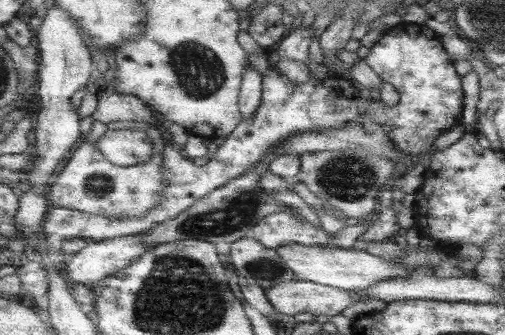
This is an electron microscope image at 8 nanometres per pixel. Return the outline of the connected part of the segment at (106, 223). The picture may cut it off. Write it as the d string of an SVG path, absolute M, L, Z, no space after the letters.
M402 22L398 28L388 30L384 38L374 48L370 48L370 54L364 60L382 76L386 84L392 84L396 88L402 98L396 108L382 110L382 104L378 100L366 104L366 100L358 96L360 92L354 88L354 84L342 80L340 76L330 76L324 80L310 78L304 86L298 86L288 80L288 76L284 76L276 66L270 66L264 76L264 98L256 118L242 122L226 138L226 142L218 146L218 152L210 162L194 162L186 158L182 150L174 146L172 134L164 132L166 140L170 142L170 146L166 148L170 186L166 188L166 196L160 208L156 208L154 212L150 212L150 216L144 216L142 220L112 220L108 216L76 212L70 208L52 208L42 232L44 250L60 250L62 244L72 238L82 238L88 244L96 244L122 236L140 236L142 232L152 230L162 222L178 218L198 200L210 196L216 188L222 188L232 180L240 178L244 172L256 168L278 144L300 132L314 132L320 128L344 128L350 122L374 118L378 124L384 126L394 144L398 144L398 148L402 148L406 156L414 156L434 150L434 140L464 120L464 78L458 76L454 60L446 52L442 38L430 34L424 24L408 26Z

